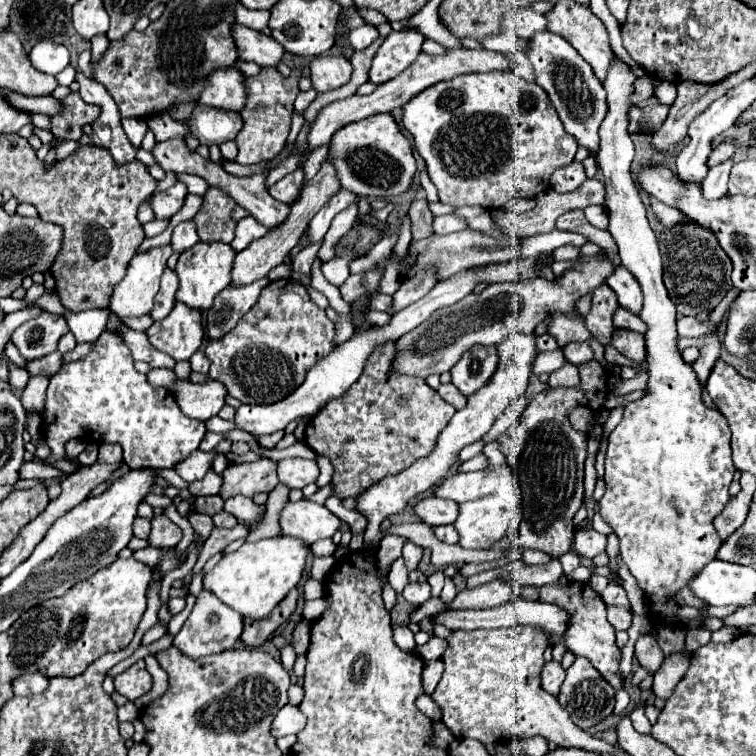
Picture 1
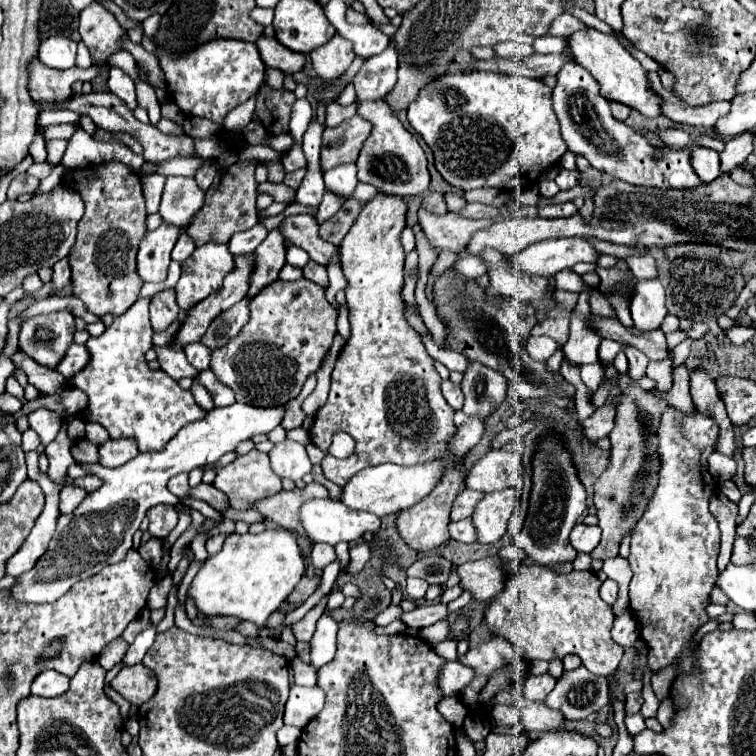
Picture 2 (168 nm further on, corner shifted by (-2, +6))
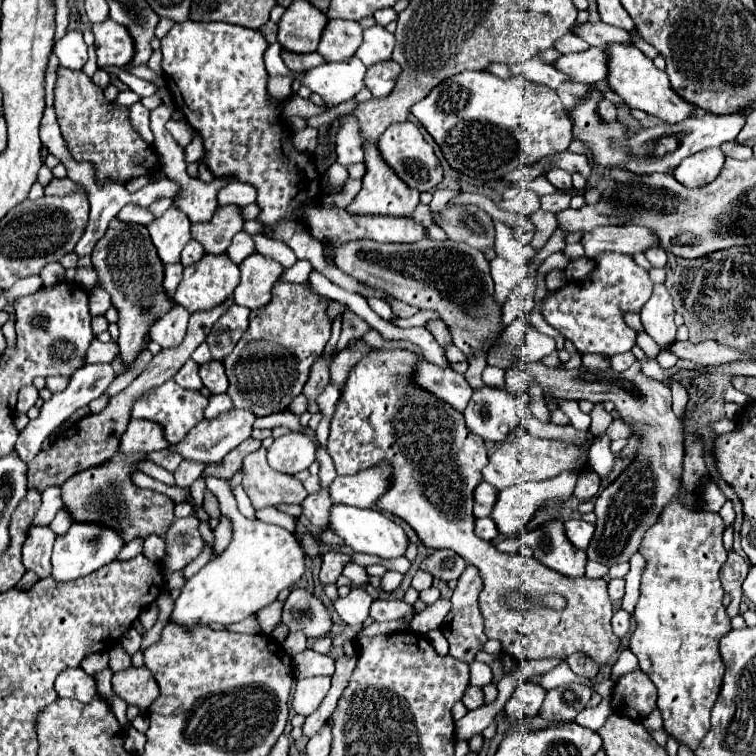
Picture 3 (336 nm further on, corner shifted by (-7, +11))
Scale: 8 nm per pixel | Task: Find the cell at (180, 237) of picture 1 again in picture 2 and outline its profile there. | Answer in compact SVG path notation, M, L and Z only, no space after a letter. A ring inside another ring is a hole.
M182 234L180 236L180 240L176 242L176 246L174 246L174 250L172 250L172 260L176 260L176 262L184 262L186 258L190 258L192 256L192 252L194 252L194 242L192 240L188 240L188 236L186 234Z

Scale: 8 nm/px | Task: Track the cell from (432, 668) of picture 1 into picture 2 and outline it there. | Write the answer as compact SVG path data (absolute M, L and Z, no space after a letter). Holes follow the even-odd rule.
M448 662L440 670L440 688L446 692L446 696L460 696L468 682L474 680L472 676L472 668L462 666L460 662Z

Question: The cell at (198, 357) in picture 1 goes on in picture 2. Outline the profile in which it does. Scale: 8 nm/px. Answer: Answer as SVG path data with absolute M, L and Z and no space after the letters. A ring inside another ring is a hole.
M194 342L188 344L188 348L184 348L184 354L188 358L188 362L196 368L196 370L208 370L210 366L210 350L202 344L202 342Z

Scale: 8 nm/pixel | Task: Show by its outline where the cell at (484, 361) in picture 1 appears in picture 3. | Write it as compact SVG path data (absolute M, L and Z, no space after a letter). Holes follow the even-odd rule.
M483 385L473 391L469 405L463 411L469 431L483 437L487 443L505 441L517 427L515 399L505 389Z

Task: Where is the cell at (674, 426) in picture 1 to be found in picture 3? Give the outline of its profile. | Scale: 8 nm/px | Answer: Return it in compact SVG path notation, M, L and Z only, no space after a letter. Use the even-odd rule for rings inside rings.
M681 483L673 501L661 511L657 525L649 527L641 541L639 553L645 557L647 565L641 575L641 597L633 611L635 631L631 635L629 649L637 655L641 671L647 673L649 679L657 685L657 707L663 715L663 729L671 733L679 743L697 749L699 741L709 731L709 713L717 699L725 673L719 655L719 639L731 631L731 623L725 613L725 593L719 583L719 569L727 559L727 551L723 547L725 523L719 513L705 511L699 505L687 507L683 503L685 493L685 485Z

